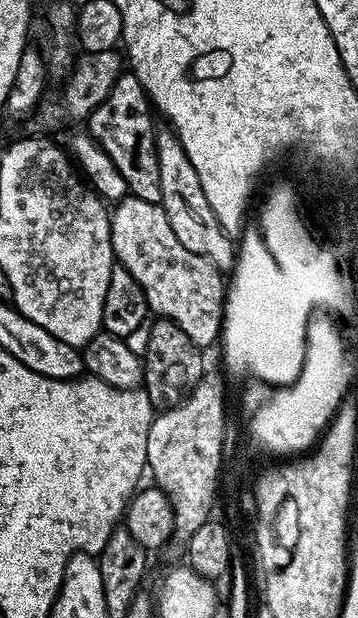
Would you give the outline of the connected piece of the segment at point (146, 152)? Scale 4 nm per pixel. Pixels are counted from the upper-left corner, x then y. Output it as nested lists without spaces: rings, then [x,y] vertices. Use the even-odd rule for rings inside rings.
[[[130,72],[120,75],[118,84],[110,88],[110,96],[94,108],[94,112],[86,119],[87,133],[114,160],[114,168],[122,172],[122,180],[126,180],[128,194],[147,202],[162,200],[162,183],[158,170],[158,152],[156,151],[157,123],[152,123],[154,107],[148,93],[142,88],[138,76]]]

